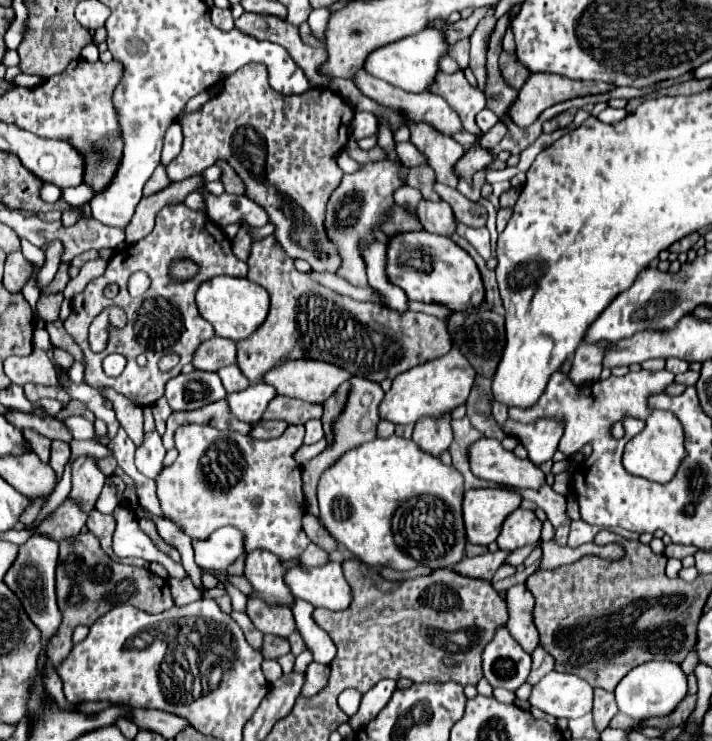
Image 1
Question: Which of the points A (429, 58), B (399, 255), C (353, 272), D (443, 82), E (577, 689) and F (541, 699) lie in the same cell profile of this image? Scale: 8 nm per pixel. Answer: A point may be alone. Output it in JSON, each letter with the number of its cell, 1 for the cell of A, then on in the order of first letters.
{"A":1,"B":2,"C":3,"D":4,"E":5,"F":5}

